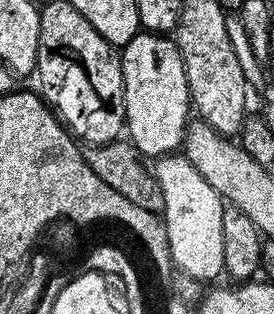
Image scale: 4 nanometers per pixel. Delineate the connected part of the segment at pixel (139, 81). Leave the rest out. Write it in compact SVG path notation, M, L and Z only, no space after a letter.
M142 30L124 45L120 59L126 95L125 127L128 132L130 128L129 139L146 158L173 153L179 147L184 125L192 116L190 87L177 43L165 35Z

